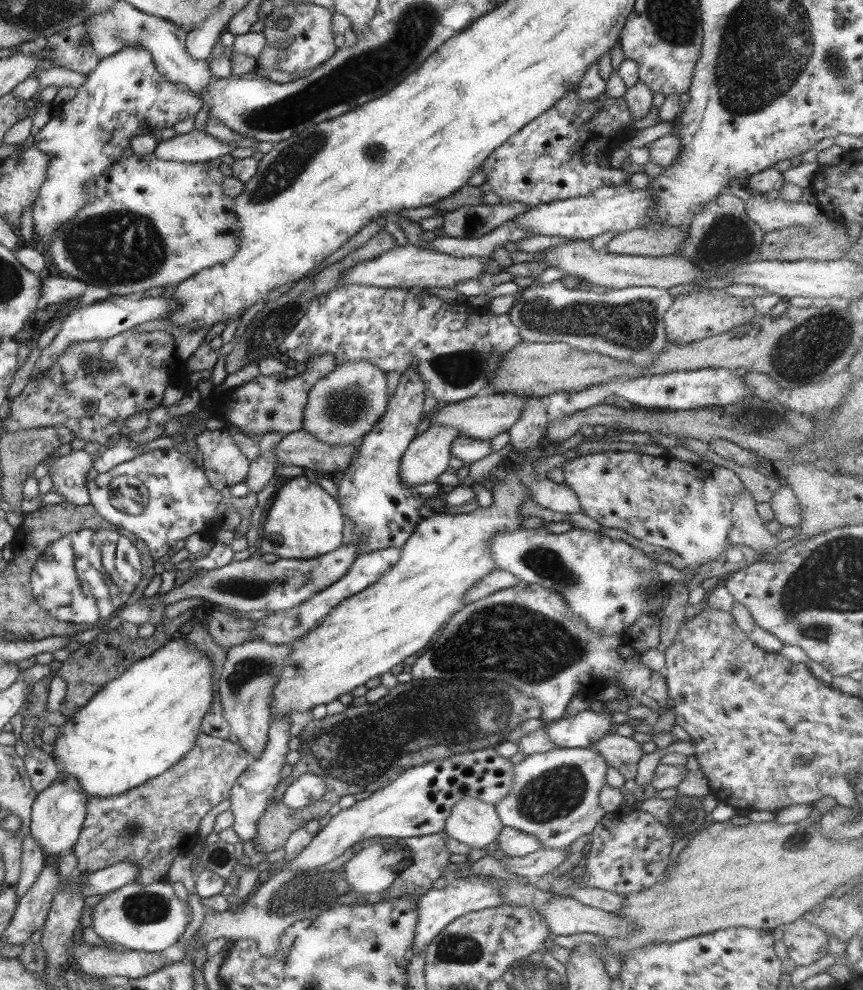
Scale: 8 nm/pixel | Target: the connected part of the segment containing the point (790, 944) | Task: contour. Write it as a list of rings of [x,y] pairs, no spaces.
[[[803,916],[786,924],[782,933],[783,946],[795,967],[806,967],[828,954],[828,936],[819,927],[809,925]]]

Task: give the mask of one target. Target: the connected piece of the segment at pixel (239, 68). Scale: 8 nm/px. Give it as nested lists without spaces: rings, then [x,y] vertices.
[[[248,31],[234,36],[233,50],[229,56],[229,60],[231,60],[229,64],[231,65],[230,75],[239,76],[257,68],[257,57],[266,45],[264,40],[265,35],[261,31]]]

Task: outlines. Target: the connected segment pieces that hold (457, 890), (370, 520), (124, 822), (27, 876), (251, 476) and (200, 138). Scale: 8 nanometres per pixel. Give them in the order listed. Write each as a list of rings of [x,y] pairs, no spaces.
[[[473,876],[473,878],[456,878],[453,882],[448,882],[441,890],[430,889],[418,897],[417,905],[417,924],[415,925],[414,945],[411,945],[413,956],[423,953],[430,940],[435,935],[453,922],[455,918],[463,916],[467,912],[475,912],[483,909],[493,908],[501,905],[498,889],[493,883],[487,883],[485,878]]]
[[[407,370],[398,382],[395,394],[388,398],[385,413],[371,431],[362,436],[353,462],[343,471],[343,478],[337,484],[335,500],[342,514],[353,522],[352,529],[357,541],[355,556],[382,548],[402,547],[414,531],[414,526],[421,520],[419,508],[440,495],[437,482],[407,487],[399,480],[401,455],[416,436],[417,425],[424,415],[425,396],[422,383],[413,370]]]
[[[199,733],[195,745],[181,759],[175,761],[165,772],[150,778],[127,792],[117,796],[89,796],[85,805],[84,822],[71,852],[77,859],[75,873],[90,873],[118,863],[136,867],[134,883],[139,885],[167,881],[167,870],[176,856],[189,853],[199,843],[197,828],[207,812],[227,798],[235,778],[247,768],[248,755],[243,748],[227,739]]]
[[[29,834],[22,844],[21,875],[18,877],[17,883],[18,899],[21,899],[28,892],[32,883],[40,876],[47,860]]]
[[[265,432],[260,435],[255,443],[259,446],[259,455],[249,462],[245,485],[250,492],[257,493],[265,487],[276,473],[275,444],[283,438],[279,432]]]
[[[194,129],[187,134],[176,135],[161,141],[153,149],[153,156],[159,160],[175,160],[191,164],[218,159],[233,150],[233,144],[221,143],[203,131]]]

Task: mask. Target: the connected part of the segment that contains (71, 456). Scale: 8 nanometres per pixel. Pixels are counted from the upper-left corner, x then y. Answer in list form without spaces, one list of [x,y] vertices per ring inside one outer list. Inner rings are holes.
[[[71,450],[68,454],[51,460],[49,477],[53,486],[51,491],[63,495],[63,501],[74,505],[90,504],[86,488],[88,470],[92,467],[94,456],[80,450]]]

